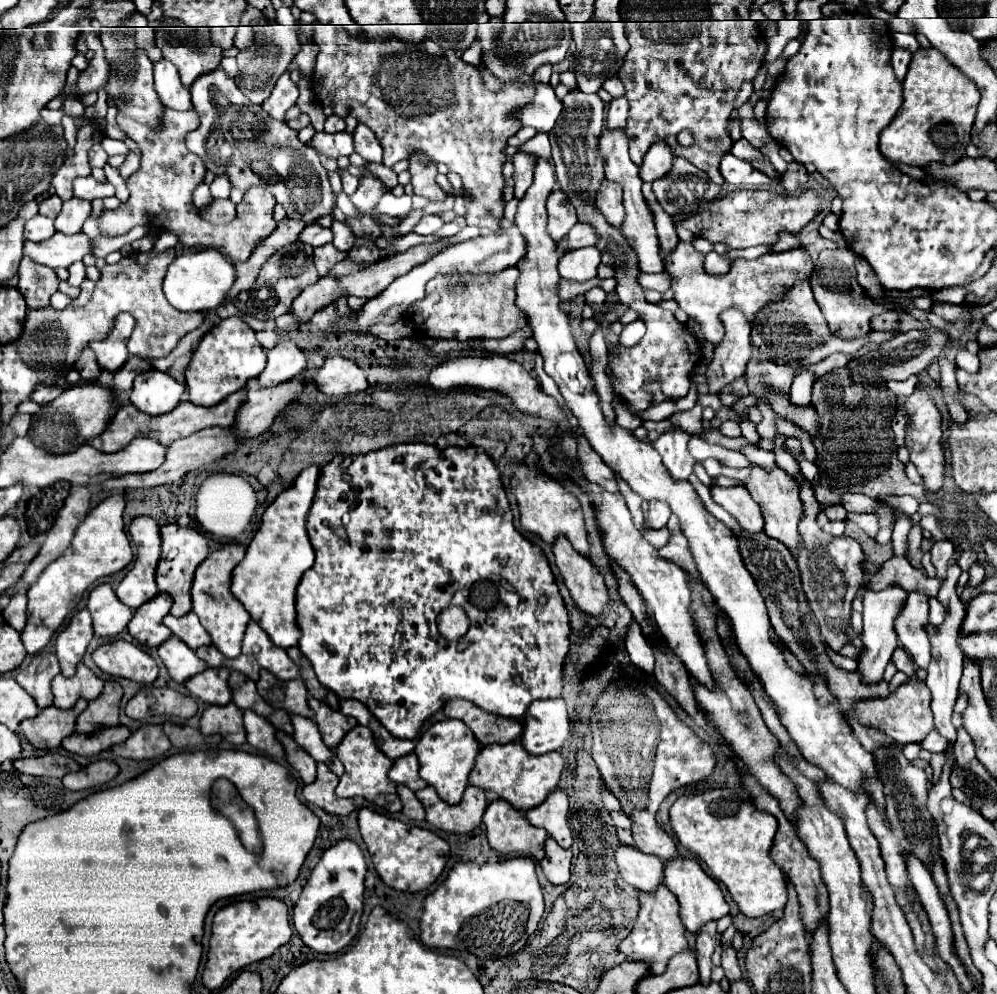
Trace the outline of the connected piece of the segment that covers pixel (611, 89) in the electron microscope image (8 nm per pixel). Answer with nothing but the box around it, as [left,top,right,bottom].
[603,76,625,98]

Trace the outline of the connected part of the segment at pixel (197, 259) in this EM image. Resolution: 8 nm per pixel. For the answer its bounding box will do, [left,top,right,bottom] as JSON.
[163,250,235,312]

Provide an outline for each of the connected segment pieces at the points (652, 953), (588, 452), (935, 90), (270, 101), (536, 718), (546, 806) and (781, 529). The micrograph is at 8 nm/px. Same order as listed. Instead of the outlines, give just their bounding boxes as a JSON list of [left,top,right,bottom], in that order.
[[619,888,687,974],[577,436,619,494],[879,48,979,166],[261,72,299,122],[521,698,571,756],[525,790,573,848],[747,466,805,558]]

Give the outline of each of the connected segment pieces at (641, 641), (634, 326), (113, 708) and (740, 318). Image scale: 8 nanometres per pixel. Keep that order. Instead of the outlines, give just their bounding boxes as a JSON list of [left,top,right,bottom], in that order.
[[625,622,655,676],[619,319,646,347],[77,680,123,734],[707,308,753,394]]

